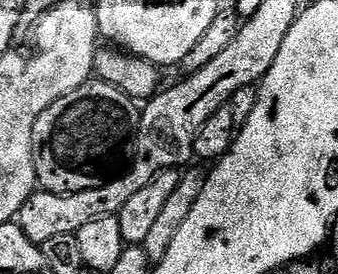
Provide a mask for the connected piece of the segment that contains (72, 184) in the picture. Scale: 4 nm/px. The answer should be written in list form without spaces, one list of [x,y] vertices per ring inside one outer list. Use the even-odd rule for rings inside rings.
[[[90,79],[75,91],[63,95],[63,99],[56,100],[37,117],[32,129],[33,162],[38,186],[47,193],[91,191],[91,187],[103,187],[118,174],[127,172],[133,165],[133,156],[137,150],[140,122],[138,102],[102,81]]]

